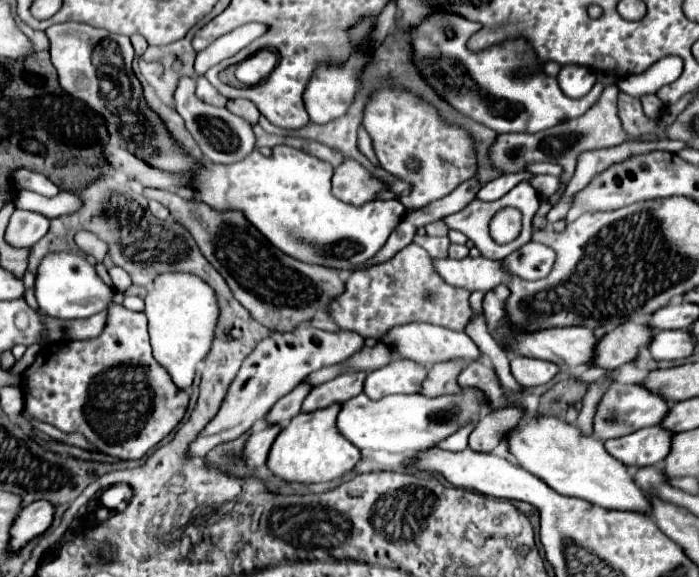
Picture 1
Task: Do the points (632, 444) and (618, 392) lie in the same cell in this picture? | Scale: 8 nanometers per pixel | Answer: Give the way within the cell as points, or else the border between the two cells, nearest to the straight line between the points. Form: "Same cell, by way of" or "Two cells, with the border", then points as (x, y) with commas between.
Two cells, with the border (604, 442), (611, 439), (623, 438), (624, 436), (630, 434), (635, 434), (635, 431), (640, 431), (647, 427), (660, 426)

